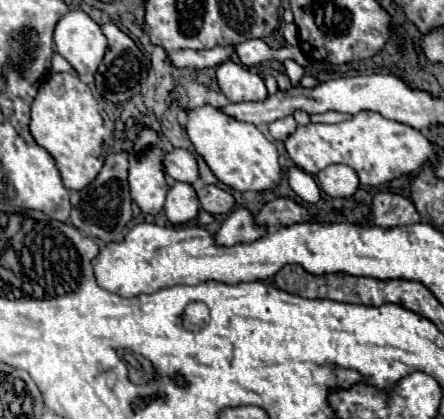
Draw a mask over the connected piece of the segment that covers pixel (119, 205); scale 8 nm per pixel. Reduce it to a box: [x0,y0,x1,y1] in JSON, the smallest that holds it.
[71,154,131,242]

